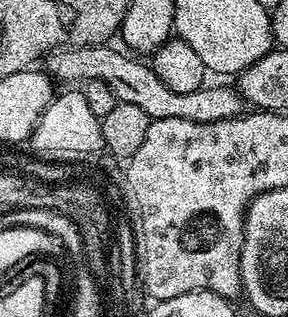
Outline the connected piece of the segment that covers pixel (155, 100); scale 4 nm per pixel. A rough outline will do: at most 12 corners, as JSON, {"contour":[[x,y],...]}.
{"contour":[[112,44],[57,48],[57,83],[106,84],[150,119],[240,117],[233,87],[166,88],[147,61]]}

